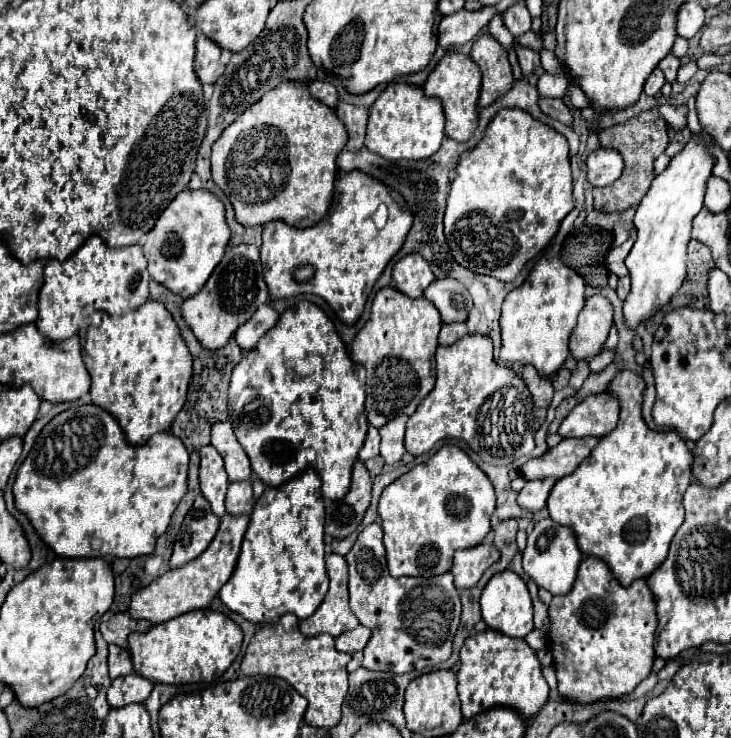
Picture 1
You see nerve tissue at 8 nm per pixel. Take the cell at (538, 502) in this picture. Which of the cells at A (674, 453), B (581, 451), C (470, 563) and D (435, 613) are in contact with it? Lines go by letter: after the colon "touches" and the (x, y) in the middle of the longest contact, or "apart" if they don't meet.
A: touches (549, 494)
B: touches (543, 479)
C: apart
D: apart

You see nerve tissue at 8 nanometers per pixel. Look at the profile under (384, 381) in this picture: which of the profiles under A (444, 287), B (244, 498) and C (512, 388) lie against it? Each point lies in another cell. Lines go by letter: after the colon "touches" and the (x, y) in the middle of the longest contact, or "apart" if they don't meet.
A: touches (435, 307)
B: apart
C: touches (434, 382)

